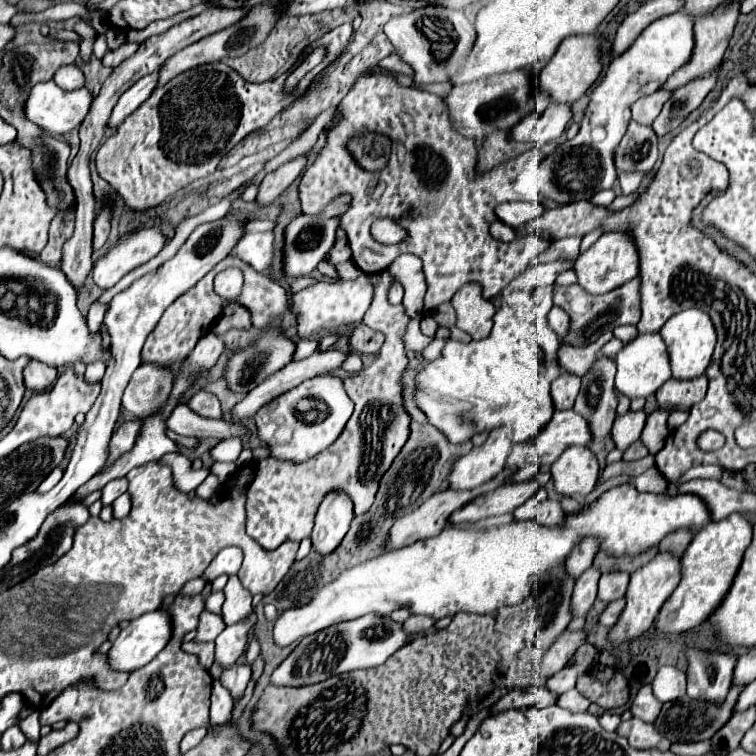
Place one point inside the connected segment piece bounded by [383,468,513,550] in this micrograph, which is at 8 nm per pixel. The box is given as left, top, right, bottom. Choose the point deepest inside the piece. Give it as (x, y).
(430, 518)

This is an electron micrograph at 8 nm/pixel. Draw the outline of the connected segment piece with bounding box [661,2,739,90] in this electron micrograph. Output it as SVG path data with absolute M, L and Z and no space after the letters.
M733 2L733 4L727 4L725 8L721 8L719 12L711 12L707 18L699 18L693 26L693 32L695 32L695 48L693 48L693 54L691 54L691 60L687 64L683 64L679 70L675 70L667 82L661 86L663 90L675 90L683 84L687 84L691 78L699 78L699 76L705 76L707 72L711 72L713 68L717 68L723 60L723 54L727 50L727 44L729 44L729 38L733 34L733 26L737 22L737 14L739 14L739 2Z

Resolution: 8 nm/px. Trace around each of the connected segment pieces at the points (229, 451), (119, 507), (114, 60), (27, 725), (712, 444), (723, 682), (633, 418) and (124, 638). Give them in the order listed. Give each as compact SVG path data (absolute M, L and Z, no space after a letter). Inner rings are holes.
M239 438L223 440L211 448L211 458L219 462L235 462L243 450L243 442Z
M121 494L115 502L113 502L113 516L115 518L125 518L129 514L131 506L129 506L129 494Z
M126 42L115 50L108 50L102 58L102 63L106 67L115 68L134 54L138 47L139 44L135 42Z
M33 710L33 714L27 720L21 722L21 730L25 732L25 736L29 740L39 740L39 728L41 728L41 724L39 724L39 710Z
M705 430L699 438L697 438L697 446L701 450L719 450L721 446L725 446L725 436L717 430Z
M689 650L687 694L713 704L723 704L733 680L735 658L729 654L703 654Z
M639 410L639 412L625 412L621 416L615 418L615 424L613 424L613 430L611 430L611 440L615 444L617 450L625 452L629 448L629 444L637 442L639 436L641 436L641 430L645 426L645 412Z
M161 608L161 610L141 614L139 618L131 620L127 628L121 630L119 638L113 642L113 648L109 650L109 662L115 670L133 672L139 666L145 666L147 662L151 662L167 646L171 636L173 636L173 616L169 610Z

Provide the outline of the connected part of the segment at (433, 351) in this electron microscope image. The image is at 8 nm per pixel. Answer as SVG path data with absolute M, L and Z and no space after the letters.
M435 338L435 340L433 340L433 342L423 350L423 358L425 358L425 360L435 360L435 358L441 354L441 350L443 350L445 342L447 342L447 340Z

